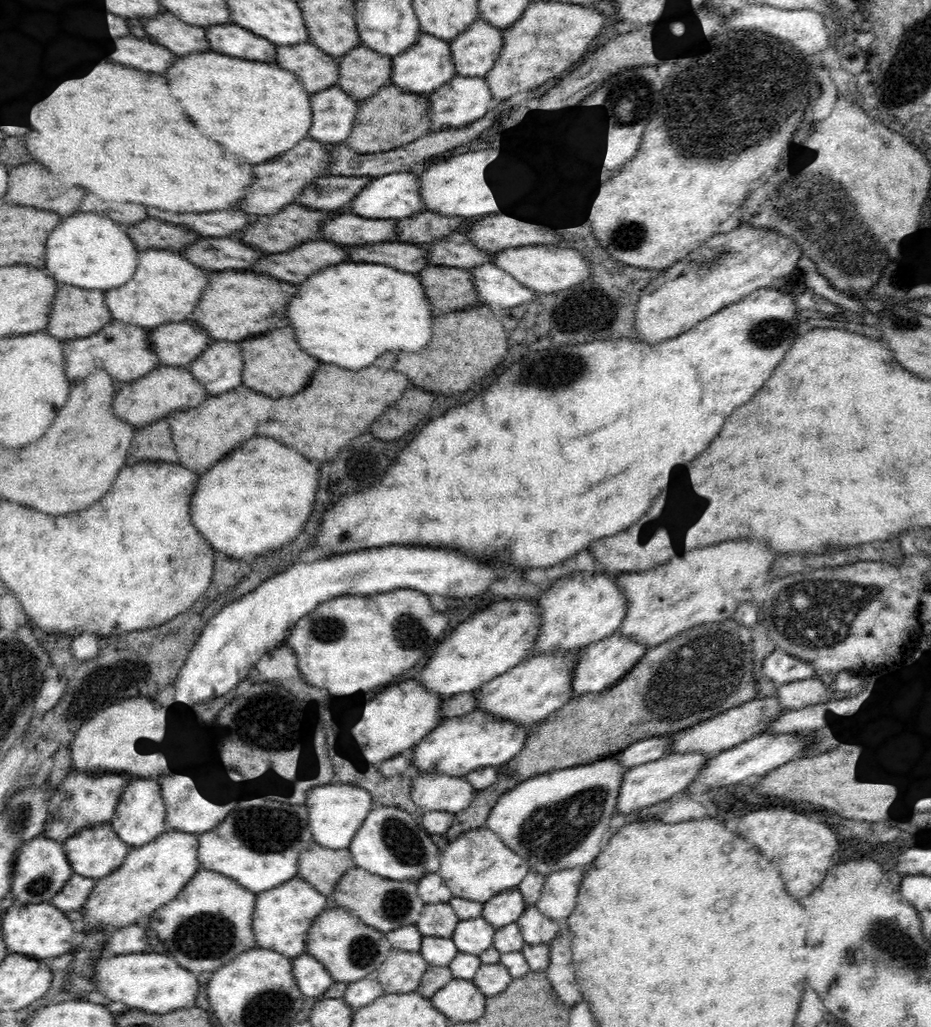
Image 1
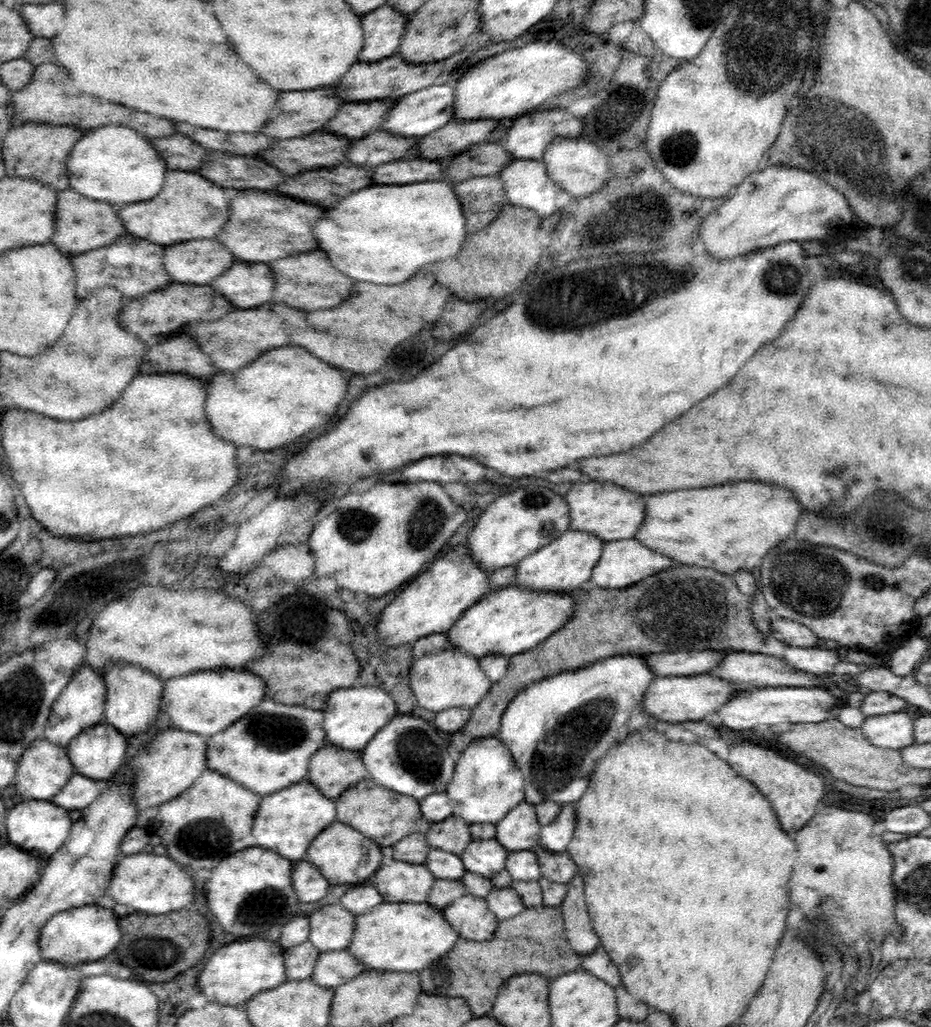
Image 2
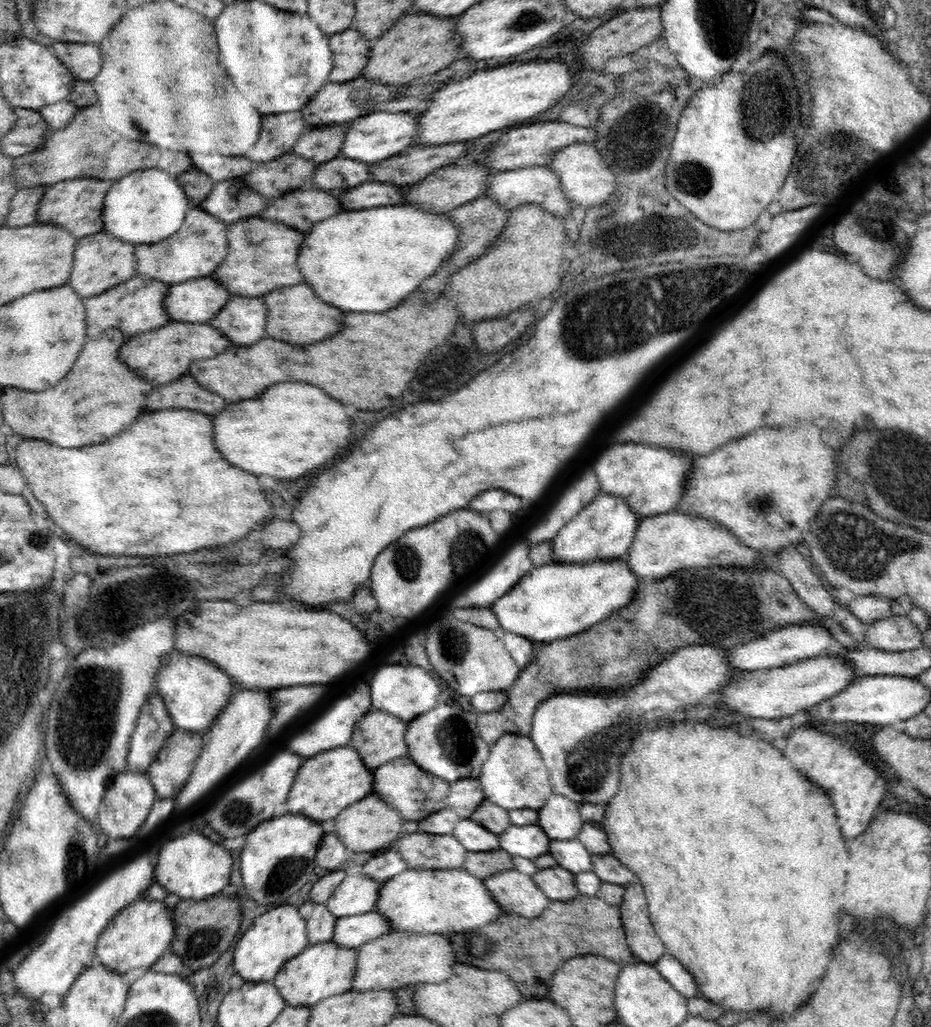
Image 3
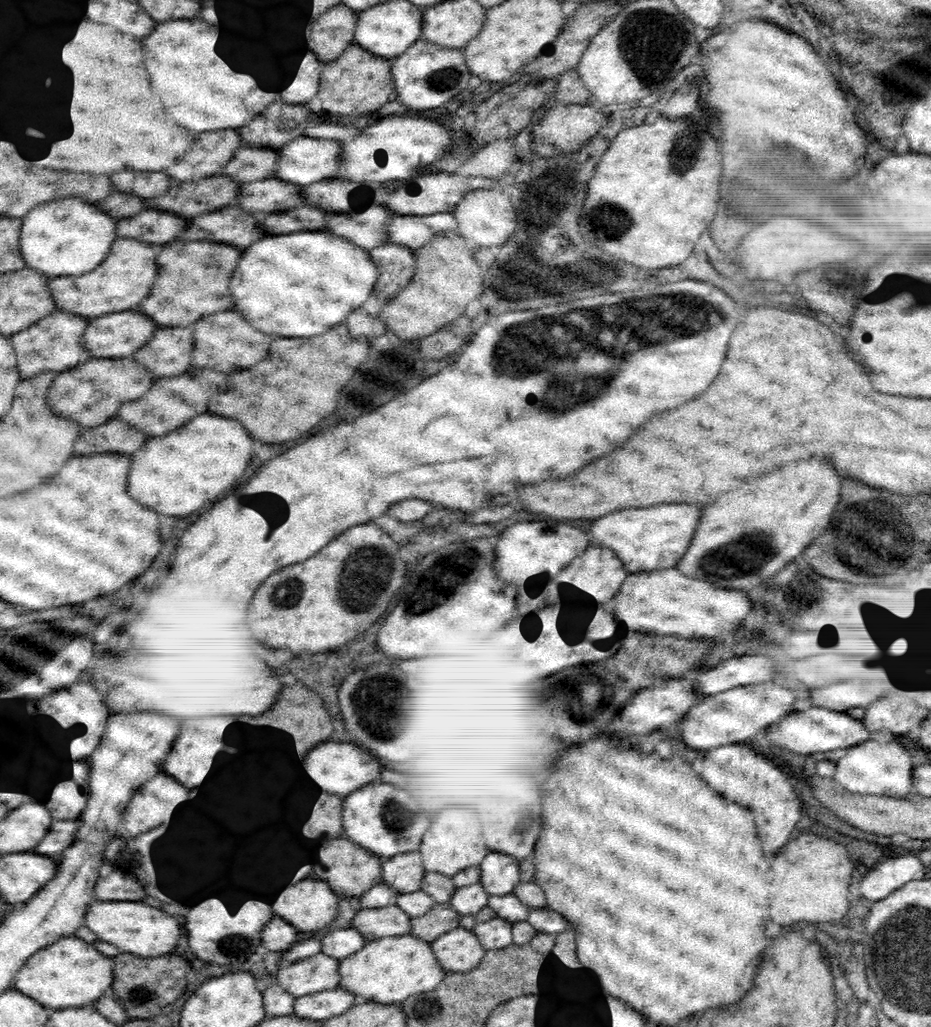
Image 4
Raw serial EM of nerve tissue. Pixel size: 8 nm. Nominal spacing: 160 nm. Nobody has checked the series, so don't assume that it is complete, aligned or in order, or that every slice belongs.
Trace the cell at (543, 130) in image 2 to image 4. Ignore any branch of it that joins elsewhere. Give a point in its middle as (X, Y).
(440, 193)

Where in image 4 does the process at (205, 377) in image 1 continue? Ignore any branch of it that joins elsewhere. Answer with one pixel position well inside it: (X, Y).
(169, 355)

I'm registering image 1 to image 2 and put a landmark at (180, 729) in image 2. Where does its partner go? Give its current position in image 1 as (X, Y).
(181, 826)

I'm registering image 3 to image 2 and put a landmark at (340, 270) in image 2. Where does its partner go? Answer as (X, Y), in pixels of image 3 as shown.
(341, 301)

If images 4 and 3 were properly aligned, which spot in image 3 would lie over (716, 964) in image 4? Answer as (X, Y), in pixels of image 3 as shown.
(790, 932)

